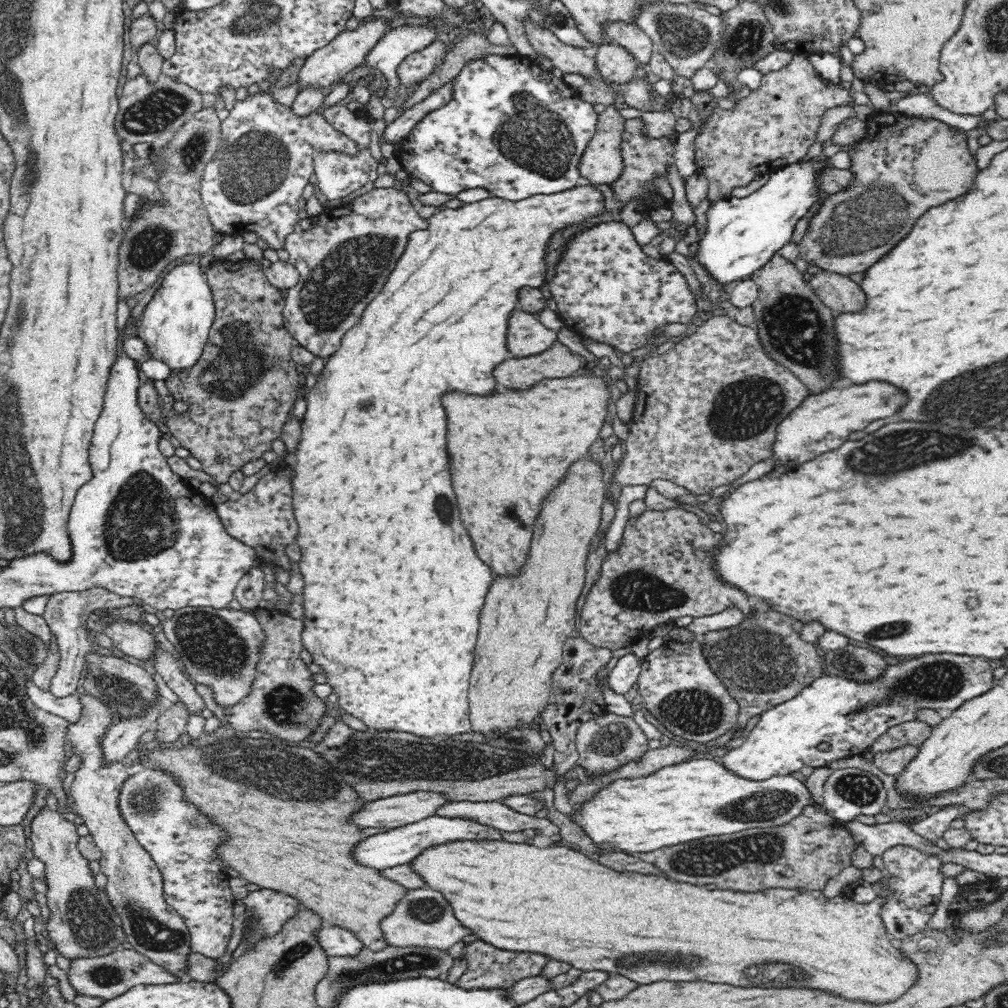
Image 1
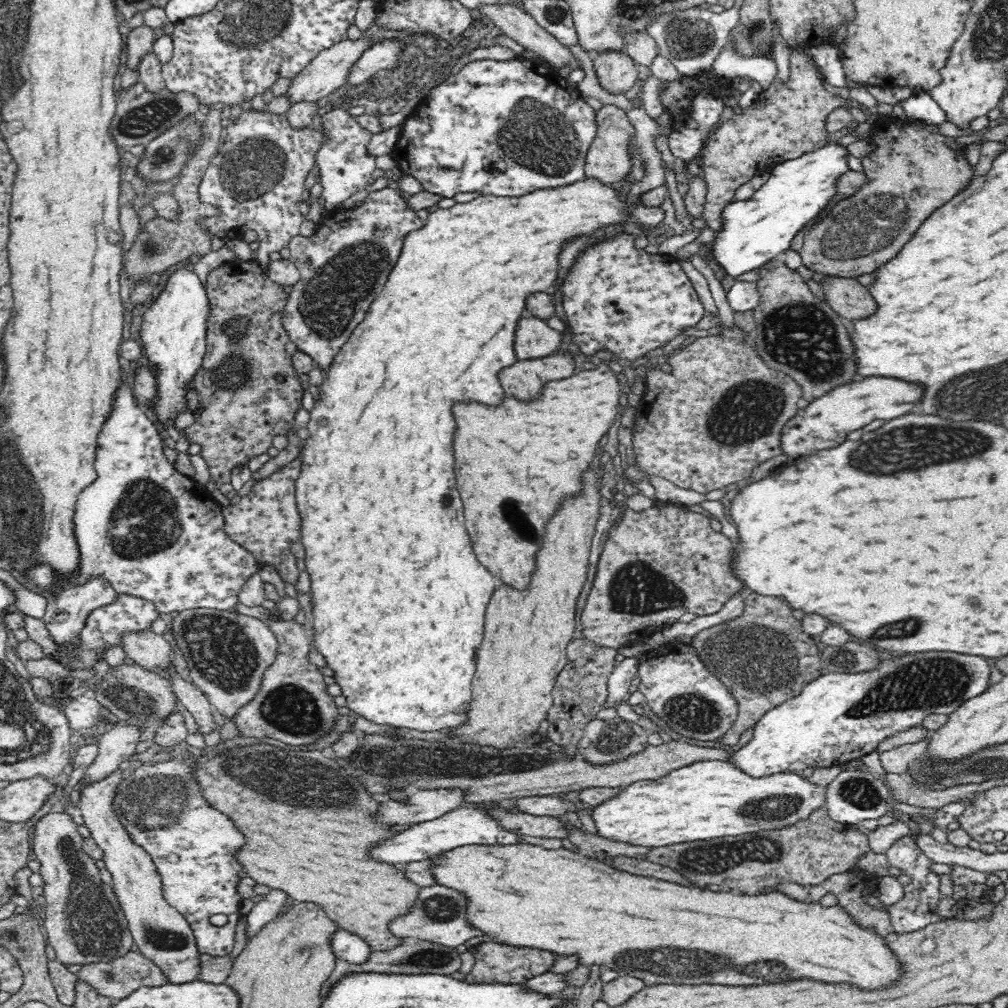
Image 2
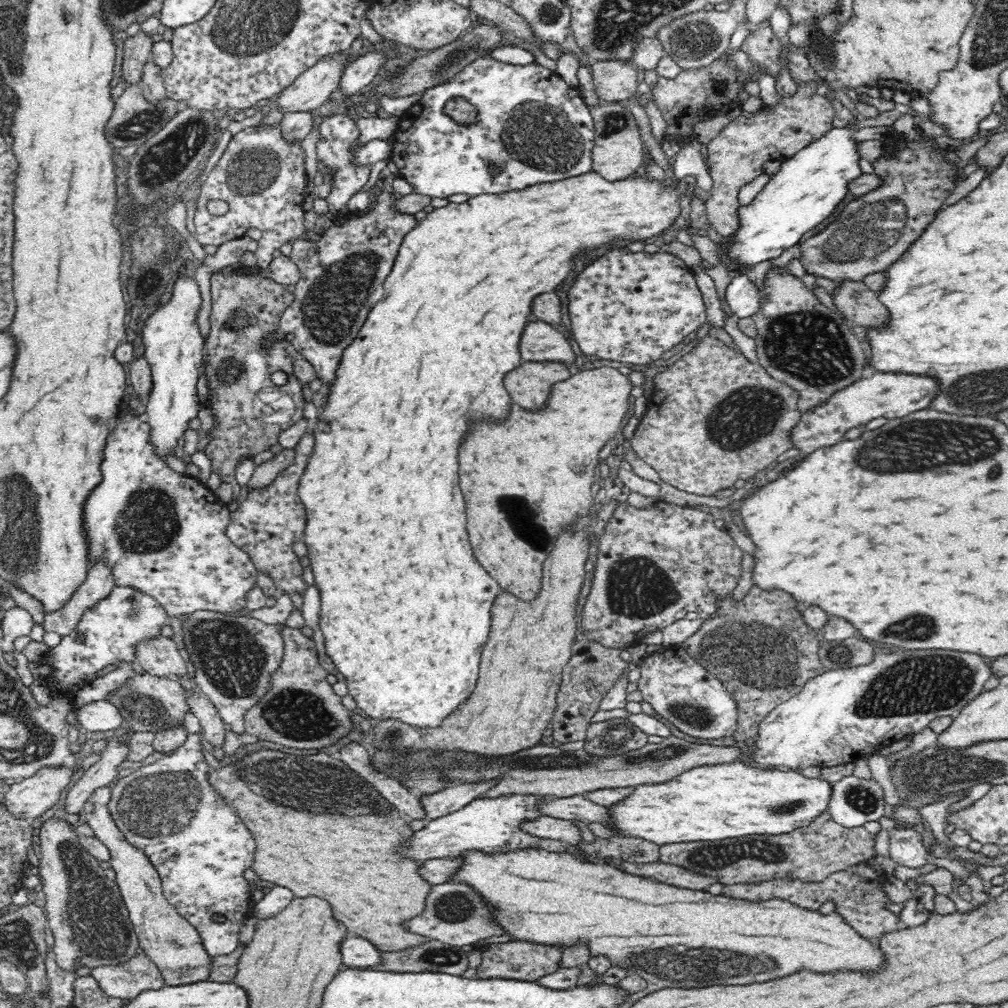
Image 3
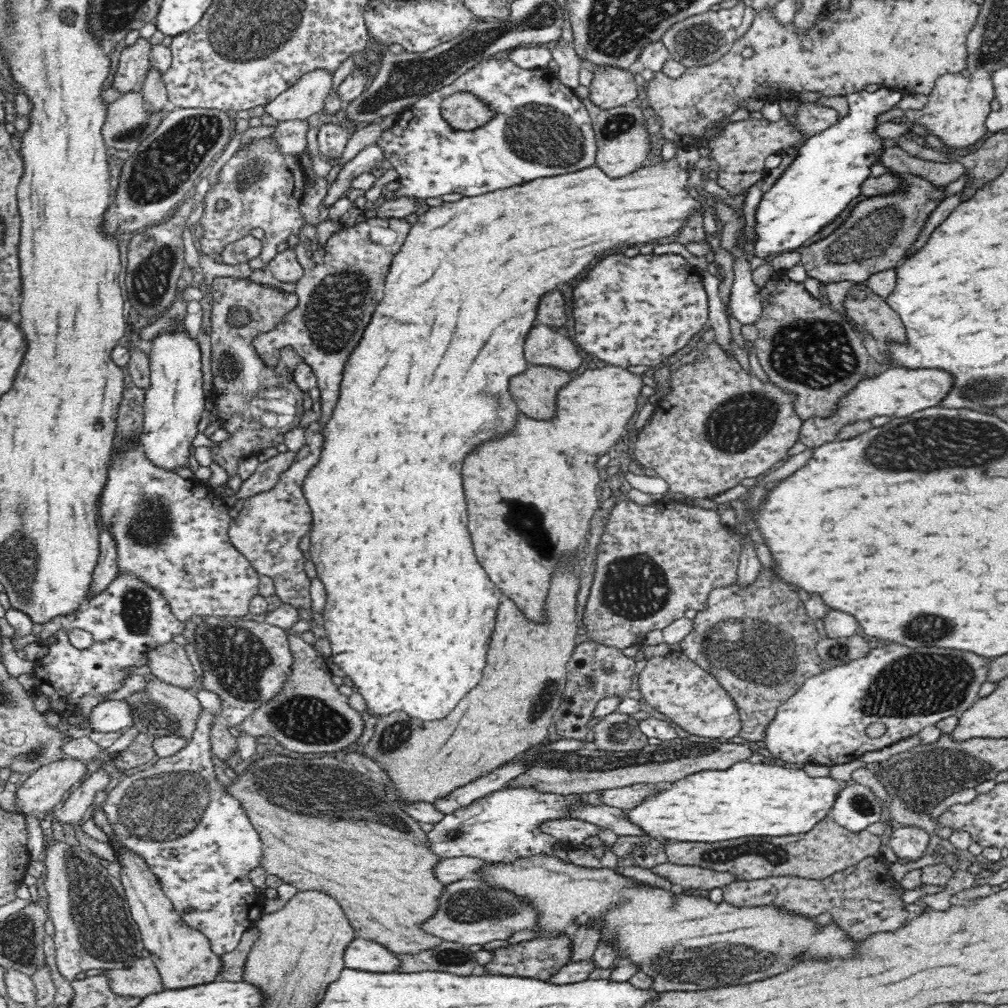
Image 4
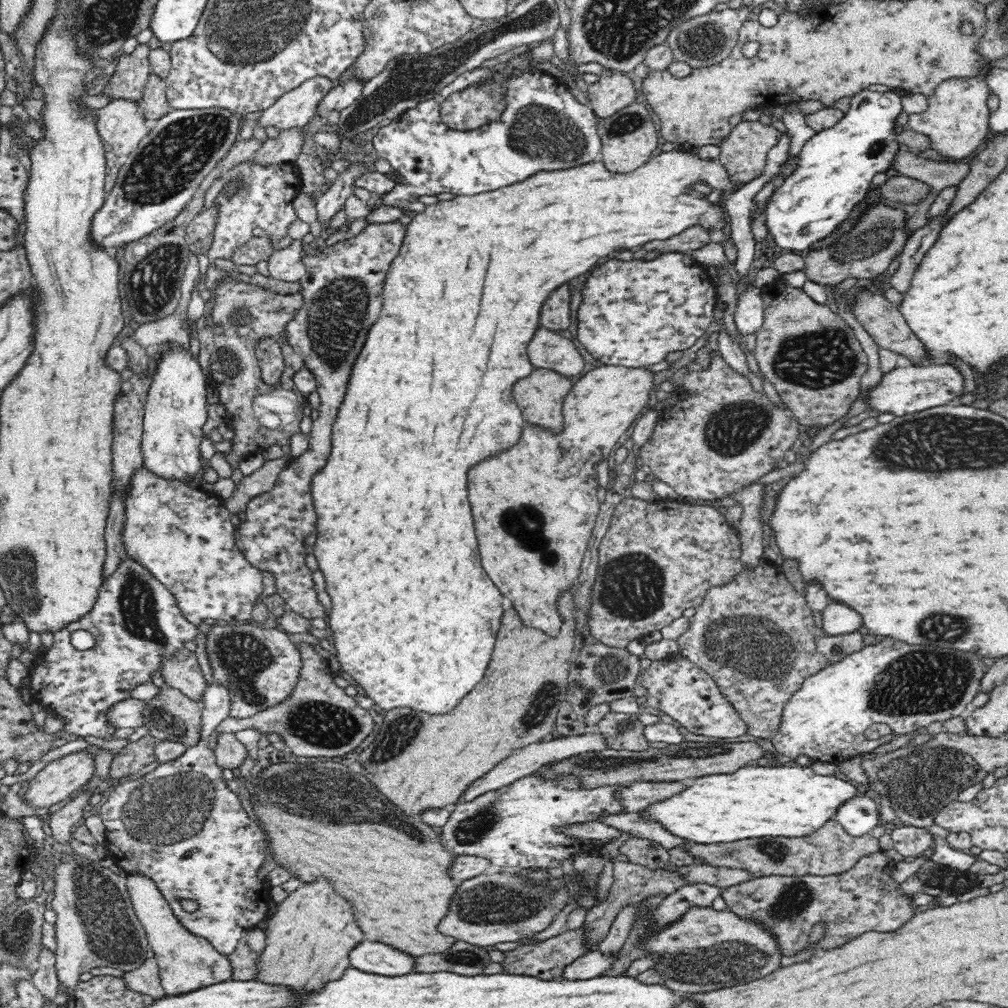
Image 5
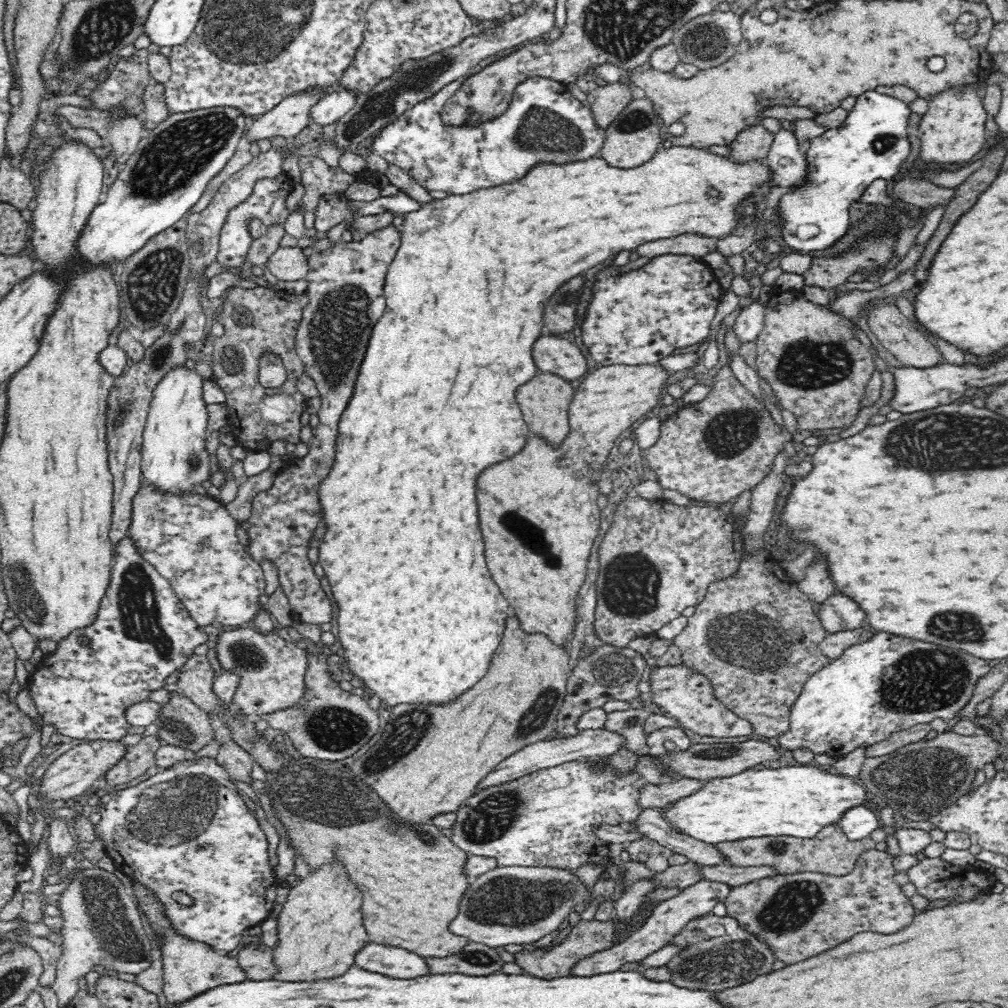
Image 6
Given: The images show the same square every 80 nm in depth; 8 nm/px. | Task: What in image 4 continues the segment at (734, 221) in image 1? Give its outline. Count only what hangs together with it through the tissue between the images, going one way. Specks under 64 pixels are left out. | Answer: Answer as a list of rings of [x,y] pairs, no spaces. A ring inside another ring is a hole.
[[[880,87],[878,90],[874,92],[853,92],[852,94],[846,95],[846,100],[849,103],[849,113],[846,117],[838,120],[838,122],[834,123],[830,128],[823,130],[820,134],[816,134],[816,136],[812,136],[809,138],[798,150],[796,157],[794,160],[787,166],[784,172],[780,175],[780,177],[774,182],[772,188],[768,190],[768,192],[764,193],[758,206],[756,207],[756,225],[752,227],[752,239],[746,240],[752,242],[752,246],[754,247],[753,253],[754,257],[758,257],[759,259],[766,259],[770,255],[777,255],[779,253],[784,253],[785,251],[797,251],[802,246],[807,245],[811,242],[816,232],[821,232],[824,228],[824,225],[831,224],[839,215],[842,216],[846,212],[848,212],[849,208],[853,205],[855,199],[860,196],[860,186],[864,183],[864,180],[870,176],[870,166],[872,164],[876,164],[879,162],[880,156],[884,152],[884,146],[880,144],[880,138],[876,135],[876,125],[878,122],[876,121],[876,116],[878,114],[882,114],[882,112],[886,112],[886,110],[890,110],[892,106],[896,106],[900,99],[903,97],[903,92],[898,91],[897,89],[889,89],[888,87]]]

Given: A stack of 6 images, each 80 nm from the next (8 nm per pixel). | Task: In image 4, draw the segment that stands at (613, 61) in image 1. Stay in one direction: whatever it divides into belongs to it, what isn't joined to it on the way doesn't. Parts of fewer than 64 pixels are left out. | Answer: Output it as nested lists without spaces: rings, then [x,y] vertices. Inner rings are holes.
[[[590,66],[593,79],[589,99],[600,108],[631,104],[637,96],[639,76],[619,66]]]

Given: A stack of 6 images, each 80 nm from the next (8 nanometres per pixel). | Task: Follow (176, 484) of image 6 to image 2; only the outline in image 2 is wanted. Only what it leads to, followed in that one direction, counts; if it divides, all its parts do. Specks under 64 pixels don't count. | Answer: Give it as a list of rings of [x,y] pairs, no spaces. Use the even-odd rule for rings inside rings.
[[[189,267],[177,269],[170,274],[160,294],[156,296],[156,299],[151,302],[144,312],[140,338],[149,362],[161,368],[161,375],[157,378],[157,398],[154,400],[153,410],[158,414],[158,420],[164,422],[164,424],[174,422],[174,416],[176,416],[174,412],[187,410],[182,400],[186,400],[186,384],[192,380],[192,376],[199,370],[206,354],[210,311],[211,306],[204,282],[200,280],[192,267]]]

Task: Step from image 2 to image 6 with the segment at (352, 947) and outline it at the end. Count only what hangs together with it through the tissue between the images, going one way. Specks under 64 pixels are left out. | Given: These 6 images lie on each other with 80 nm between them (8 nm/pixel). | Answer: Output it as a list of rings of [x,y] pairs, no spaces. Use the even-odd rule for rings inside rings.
[[[372,942],[354,954],[354,966],[396,978],[416,978],[429,974],[424,957],[403,948]]]

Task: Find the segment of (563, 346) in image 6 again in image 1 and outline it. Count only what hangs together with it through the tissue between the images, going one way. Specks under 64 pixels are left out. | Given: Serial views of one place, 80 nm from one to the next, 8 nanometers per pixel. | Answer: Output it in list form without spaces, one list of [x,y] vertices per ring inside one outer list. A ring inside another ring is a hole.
[[[516,309],[510,313],[506,328],[506,348],[514,357],[540,354],[552,346],[556,331],[546,328],[535,316]]]

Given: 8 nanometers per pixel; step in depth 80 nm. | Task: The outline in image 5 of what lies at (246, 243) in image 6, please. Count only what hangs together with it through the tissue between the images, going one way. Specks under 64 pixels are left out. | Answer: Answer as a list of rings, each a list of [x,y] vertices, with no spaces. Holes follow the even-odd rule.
[[[250,158],[232,166],[223,173],[223,178],[226,184],[212,206],[212,210],[217,210],[217,220],[207,253],[209,261],[230,259],[235,249],[253,237],[256,227],[265,230],[265,236],[276,249],[277,243],[286,238],[288,227],[299,220],[292,206],[302,190],[300,173],[295,163],[260,164],[255,162],[255,158]]]

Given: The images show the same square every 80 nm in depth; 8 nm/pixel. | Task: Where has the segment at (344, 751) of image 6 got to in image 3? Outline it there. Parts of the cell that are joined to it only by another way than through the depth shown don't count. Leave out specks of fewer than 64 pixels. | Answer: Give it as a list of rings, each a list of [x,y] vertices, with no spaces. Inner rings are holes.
[[[286,624],[278,625],[280,635],[284,641],[282,660],[280,667],[270,676],[268,691],[260,701],[244,714],[245,733],[257,737],[260,740],[278,742],[288,748],[324,748],[338,741],[342,736],[352,730],[350,714],[353,712],[344,708],[340,696],[336,696],[332,686],[326,681],[329,674],[318,664],[316,643],[312,635],[305,635],[300,628],[288,627]]]

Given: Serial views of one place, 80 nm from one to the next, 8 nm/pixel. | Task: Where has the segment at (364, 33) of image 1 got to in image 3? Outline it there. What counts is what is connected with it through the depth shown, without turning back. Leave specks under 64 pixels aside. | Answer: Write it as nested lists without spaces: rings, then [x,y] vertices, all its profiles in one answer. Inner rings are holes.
[[[346,48],[322,56],[316,64],[301,72],[280,93],[279,109],[284,114],[298,110],[310,112],[324,104],[332,92],[339,89],[344,69],[354,60],[350,50]]]

